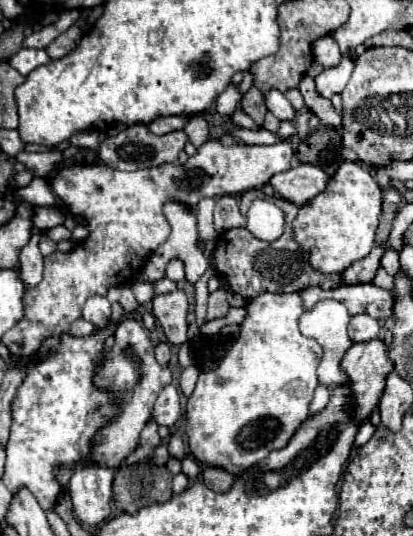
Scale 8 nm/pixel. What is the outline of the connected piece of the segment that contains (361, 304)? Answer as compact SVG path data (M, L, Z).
M353 284L323 290L319 286L309 286L301 290L305 308L311 310L319 300L337 300L347 306L349 314L369 314L373 318L391 318L397 296L389 290L377 288L375 284Z

